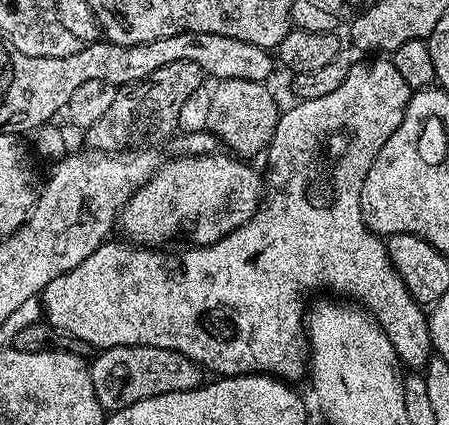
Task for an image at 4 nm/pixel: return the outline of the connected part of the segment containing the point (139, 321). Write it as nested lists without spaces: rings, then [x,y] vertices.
[[[366,58],[363,62],[355,62],[348,70],[348,78],[332,90],[332,94],[324,94],[324,98],[312,98],[311,100],[298,100],[290,109],[283,111],[276,122],[274,137],[270,140],[270,146],[265,153],[267,172],[264,172],[264,192],[262,203],[259,204],[256,214],[244,226],[232,230],[224,238],[220,238],[209,246],[186,246],[183,252],[166,252],[162,246],[139,246],[121,239],[107,239],[80,266],[60,274],[60,278],[52,278],[48,286],[43,290],[40,297],[42,310],[45,319],[59,333],[75,340],[88,342],[91,349],[101,350],[103,348],[115,348],[116,346],[156,346],[157,348],[167,348],[176,350],[184,354],[192,362],[196,362],[207,373],[223,376],[253,376],[261,374],[264,376],[276,376],[280,380],[287,382],[298,382],[307,375],[308,372],[308,333],[304,323],[304,307],[302,308],[302,295],[305,292],[339,292],[339,297],[349,298],[365,308],[385,332],[388,334],[388,342],[396,350],[399,361],[407,369],[418,370],[425,365],[432,355],[430,347],[430,331],[428,330],[428,316],[424,311],[423,305],[408,294],[408,288],[388,258],[388,250],[383,237],[377,232],[373,232],[364,222],[360,214],[360,190],[364,186],[364,178],[368,174],[368,166],[380,154],[380,146],[392,138],[392,130],[400,126],[404,118],[404,110],[408,106],[412,95],[412,89],[404,82],[404,77],[400,75],[400,70],[396,70],[393,59],[390,58]]]

